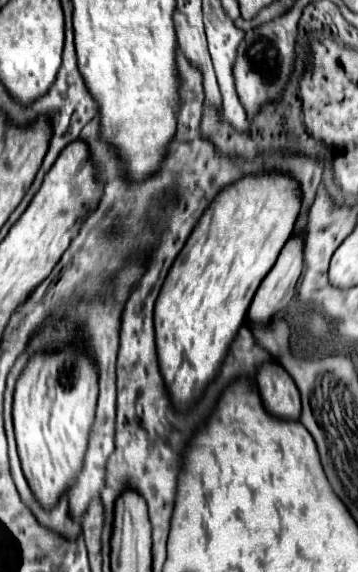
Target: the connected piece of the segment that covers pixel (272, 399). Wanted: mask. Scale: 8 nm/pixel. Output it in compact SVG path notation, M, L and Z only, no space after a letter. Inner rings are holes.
M277 362L257 366L257 386L269 414L287 420L299 420L299 390L287 370Z

